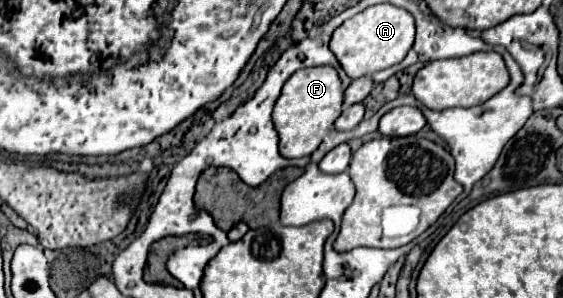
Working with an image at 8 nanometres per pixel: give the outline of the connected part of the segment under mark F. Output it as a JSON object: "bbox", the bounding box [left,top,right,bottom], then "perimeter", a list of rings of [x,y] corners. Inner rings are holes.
{"bbox":[273,66,343,158],"perimeter":[[[315,66],[315,68],[303,68],[297,70],[283,86],[281,96],[275,102],[273,108],[273,124],[275,130],[279,134],[279,152],[283,158],[301,158],[301,156],[309,156],[311,152],[317,150],[317,146],[321,144],[323,136],[333,128],[333,122],[339,118],[341,114],[341,104],[343,104],[343,86],[341,80],[337,76],[337,72],[331,66]]]}

